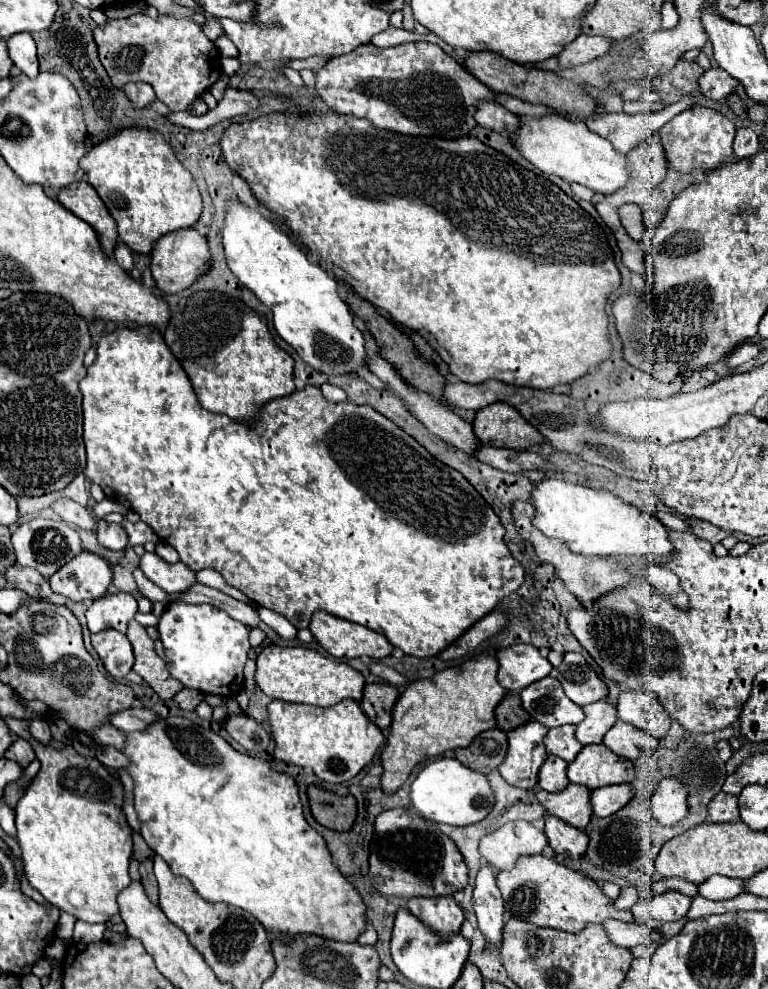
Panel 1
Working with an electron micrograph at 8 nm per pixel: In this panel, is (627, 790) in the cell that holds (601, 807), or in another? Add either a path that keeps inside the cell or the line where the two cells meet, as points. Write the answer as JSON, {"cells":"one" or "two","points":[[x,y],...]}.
{"cells":"one","points":[[605,797]]}

